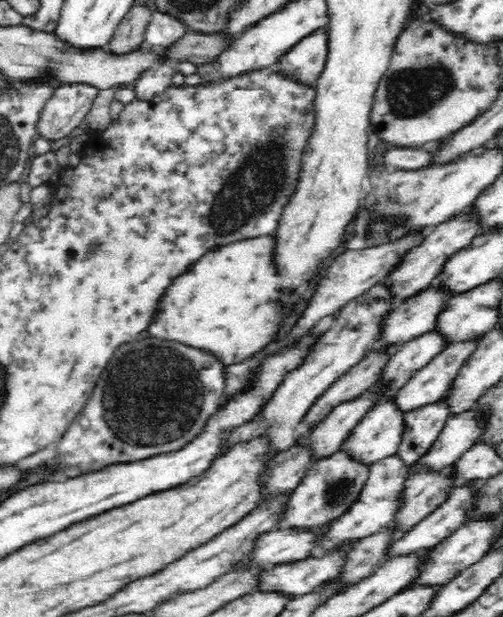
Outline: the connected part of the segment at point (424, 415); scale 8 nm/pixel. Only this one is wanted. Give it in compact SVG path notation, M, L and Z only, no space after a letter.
M443 400L404 412L401 440L393 455L398 456L406 466L417 462L429 450L444 422L452 415Z

